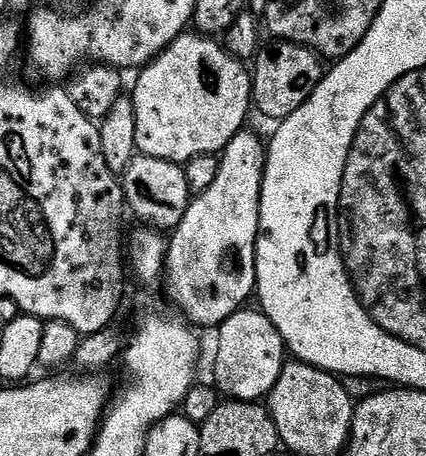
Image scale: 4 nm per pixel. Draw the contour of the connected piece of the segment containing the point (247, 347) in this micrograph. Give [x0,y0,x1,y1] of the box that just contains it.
[212,307,286,402]

